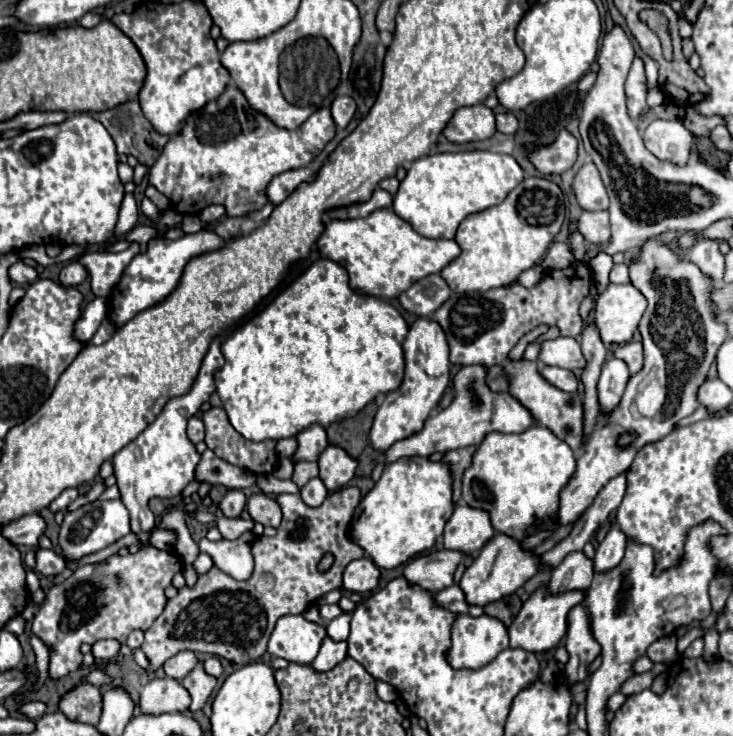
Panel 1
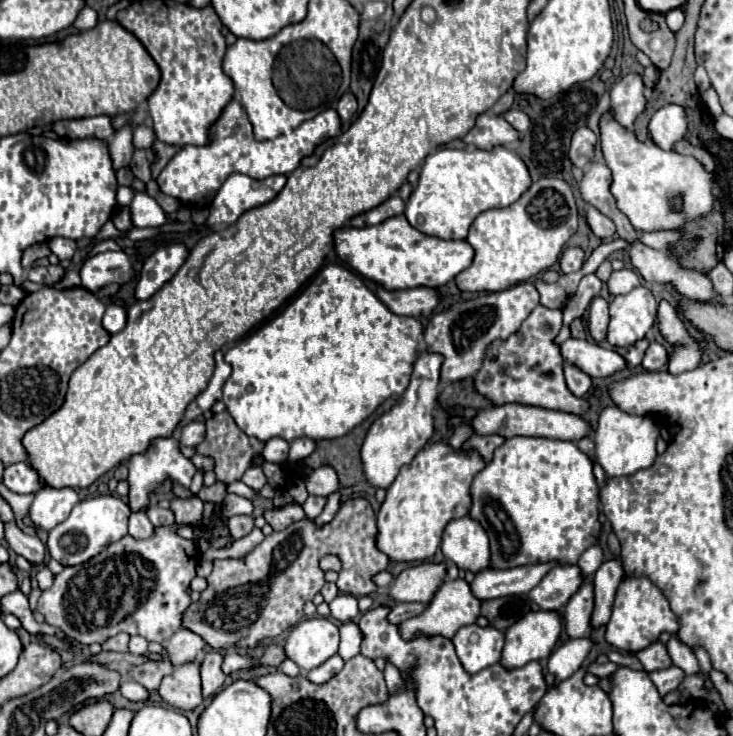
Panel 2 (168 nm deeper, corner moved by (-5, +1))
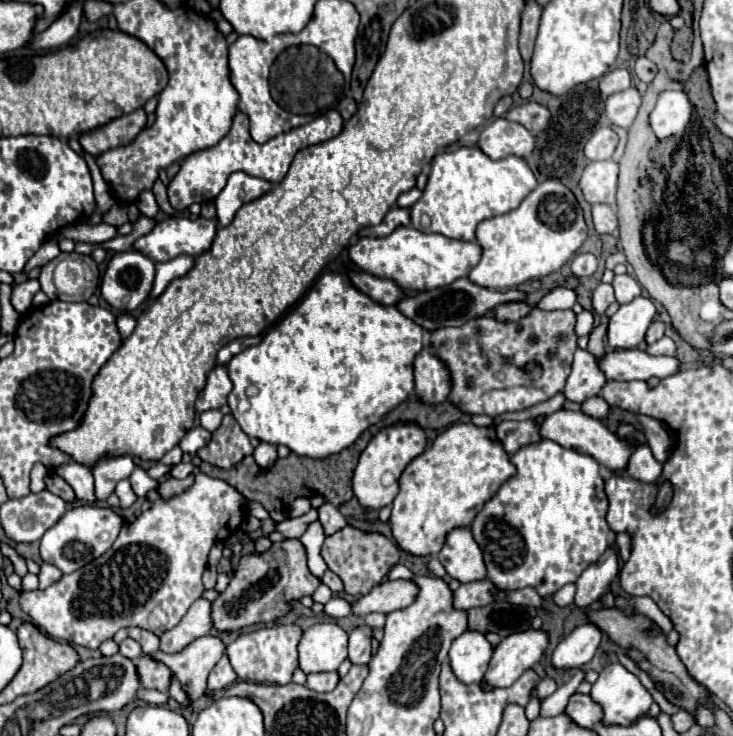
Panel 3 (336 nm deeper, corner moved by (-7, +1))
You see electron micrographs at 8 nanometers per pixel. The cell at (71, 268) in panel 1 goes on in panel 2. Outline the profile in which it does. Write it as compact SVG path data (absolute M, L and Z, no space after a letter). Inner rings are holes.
M123 251L97 253L81 265L81 285L89 291L97 291L111 283L129 283L135 279L131 259Z

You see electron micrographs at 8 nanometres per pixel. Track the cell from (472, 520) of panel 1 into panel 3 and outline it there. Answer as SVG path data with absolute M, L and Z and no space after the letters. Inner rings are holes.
M459 527L447 535L447 541L439 551L439 561L447 575L459 583L485 579L483 553L467 527Z

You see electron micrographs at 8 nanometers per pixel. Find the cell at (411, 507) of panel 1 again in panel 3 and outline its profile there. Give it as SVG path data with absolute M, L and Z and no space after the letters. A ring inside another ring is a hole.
M455 423L437 435L433 445L415 457L403 471L399 479L399 493L391 509L391 531L399 547L411 555L427 557L439 553L445 537L451 529L469 527L483 505L499 491L499 487L515 475L515 465L511 463L501 441L495 439L495 427L477 427L473 423Z

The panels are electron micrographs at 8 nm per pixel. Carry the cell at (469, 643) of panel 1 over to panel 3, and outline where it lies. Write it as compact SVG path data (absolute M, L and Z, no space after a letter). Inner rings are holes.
M465 631L449 649L449 663L455 677L465 685L479 683L487 671L487 663L491 661L491 651L493 647L485 635L479 635L477 631Z

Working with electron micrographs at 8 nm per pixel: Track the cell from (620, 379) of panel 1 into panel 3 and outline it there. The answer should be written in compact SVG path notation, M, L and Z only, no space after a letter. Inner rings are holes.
M653 321L651 327L647 329L647 343L655 343L657 339L661 339L665 335L667 325L663 321Z

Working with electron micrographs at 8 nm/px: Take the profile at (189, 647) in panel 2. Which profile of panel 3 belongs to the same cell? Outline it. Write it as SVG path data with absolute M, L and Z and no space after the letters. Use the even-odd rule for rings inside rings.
M197 599L185 617L169 631L165 631L161 639L161 651L165 653L179 653L183 647L187 647L191 641L197 637L203 637L211 631L213 621L211 621L211 601L207 599Z

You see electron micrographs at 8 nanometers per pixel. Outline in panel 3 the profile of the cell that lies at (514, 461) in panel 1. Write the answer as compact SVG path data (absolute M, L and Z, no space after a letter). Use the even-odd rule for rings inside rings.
M549 439L519 449L515 455L511 455L511 463L517 467L517 475L503 483L495 497L485 503L471 525L471 533L483 551L487 577L497 589L517 591L533 587L543 599L547 599L563 585L575 583L579 575L609 547L607 537L611 529L605 519L609 507L605 481L595 459L579 451L565 449Z

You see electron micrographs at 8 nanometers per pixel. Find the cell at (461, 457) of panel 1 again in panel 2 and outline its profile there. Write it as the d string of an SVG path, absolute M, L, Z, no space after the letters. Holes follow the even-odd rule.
M471 435L465 443L463 443L463 451L475 451L485 463L489 463L493 459L493 451L503 443L505 439L499 435Z

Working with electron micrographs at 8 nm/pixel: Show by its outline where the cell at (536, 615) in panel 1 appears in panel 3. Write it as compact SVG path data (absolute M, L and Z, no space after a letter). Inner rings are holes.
M521 631L503 639L491 657L489 669L481 681L483 691L511 687L527 669L531 669L547 649L547 635L543 631Z

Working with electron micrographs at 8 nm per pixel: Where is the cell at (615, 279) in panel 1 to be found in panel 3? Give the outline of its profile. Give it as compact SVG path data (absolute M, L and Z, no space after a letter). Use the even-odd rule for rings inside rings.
M627 273L625 275L615 275L613 287L615 287L615 297L617 297L619 305L631 303L635 297L641 295L641 285Z

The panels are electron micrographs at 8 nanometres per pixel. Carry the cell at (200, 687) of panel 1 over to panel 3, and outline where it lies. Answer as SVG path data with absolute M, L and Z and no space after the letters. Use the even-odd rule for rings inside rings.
M223 655L219 659L219 663L213 667L211 675L209 675L209 689L215 689L215 691L221 691L229 685L233 685L237 681L237 673L233 671L231 663L229 663L229 657Z

